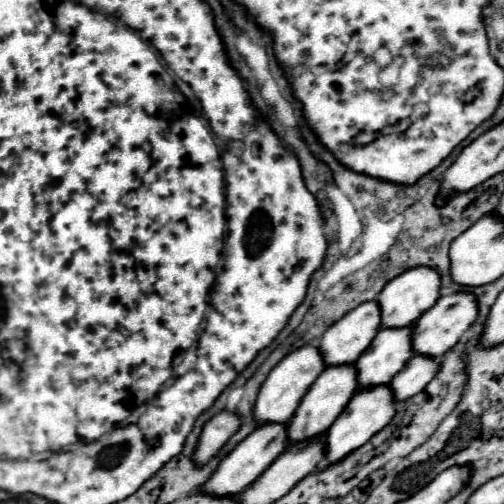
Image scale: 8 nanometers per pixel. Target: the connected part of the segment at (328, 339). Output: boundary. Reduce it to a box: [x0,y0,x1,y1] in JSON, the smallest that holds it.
[319,303,379,363]

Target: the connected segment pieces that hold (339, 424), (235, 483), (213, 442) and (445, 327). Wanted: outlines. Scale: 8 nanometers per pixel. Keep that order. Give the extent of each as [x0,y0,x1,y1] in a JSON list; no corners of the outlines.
[[325,385,397,463],[201,423,291,497],[191,409,243,467],[413,291,479,357]]

